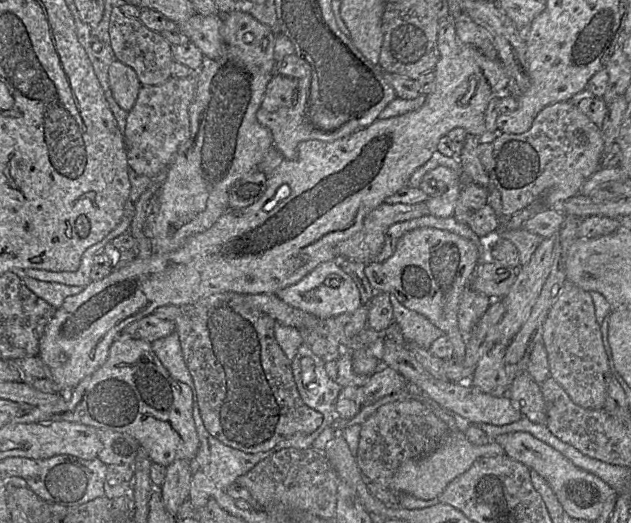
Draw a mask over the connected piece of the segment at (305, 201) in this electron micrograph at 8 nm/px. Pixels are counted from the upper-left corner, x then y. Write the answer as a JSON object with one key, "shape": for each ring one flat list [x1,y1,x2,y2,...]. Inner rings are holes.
{"shape":[[442,18,439,21,438,50,439,60,434,68,434,88,432,92,426,96,425,103,419,109,396,117,387,119,379,118,368,127,358,130,348,137,344,137,335,141,325,142,322,140,307,140,301,142,298,145,297,157,295,159,285,158,280,163,280,165,269,176,266,192,254,204,246,208,228,210,214,223,211,228,202,233,191,236,179,249,175,251,168,253,153,252,148,258,136,257,121,269,113,270,109,276,103,278,102,280,91,281,90,284,88,284,79,294,65,298,61,307,56,310,54,316,45,327,44,333,39,341,38,353,38,357,50,369,52,380,57,386,58,392,71,390,82,381,93,375,108,359,110,347,116,338,121,335,122,331,129,324,147,315,153,314,154,311,161,306,175,305,182,307,192,304,207,296,225,292,234,292,243,295,277,294,280,290,296,284,312,270,314,270,319,264,337,259,338,244,351,238,362,229,364,219,370,211,384,203,388,196,407,186,409,178,413,172,430,159,432,154,437,151,439,140,442,137,447,136,448,132,454,128,460,127,464,128,468,135,486,138,487,131,485,126,485,111,488,103,493,97,501,96,510,88,510,78,504,65,499,60,489,59,475,47,461,42,456,34,455,20,450,18],[284,184,290,186,290,195,281,200,274,208,267,211,265,209,265,205,268,201,272,200,272,198,276,195,277,190]]}

